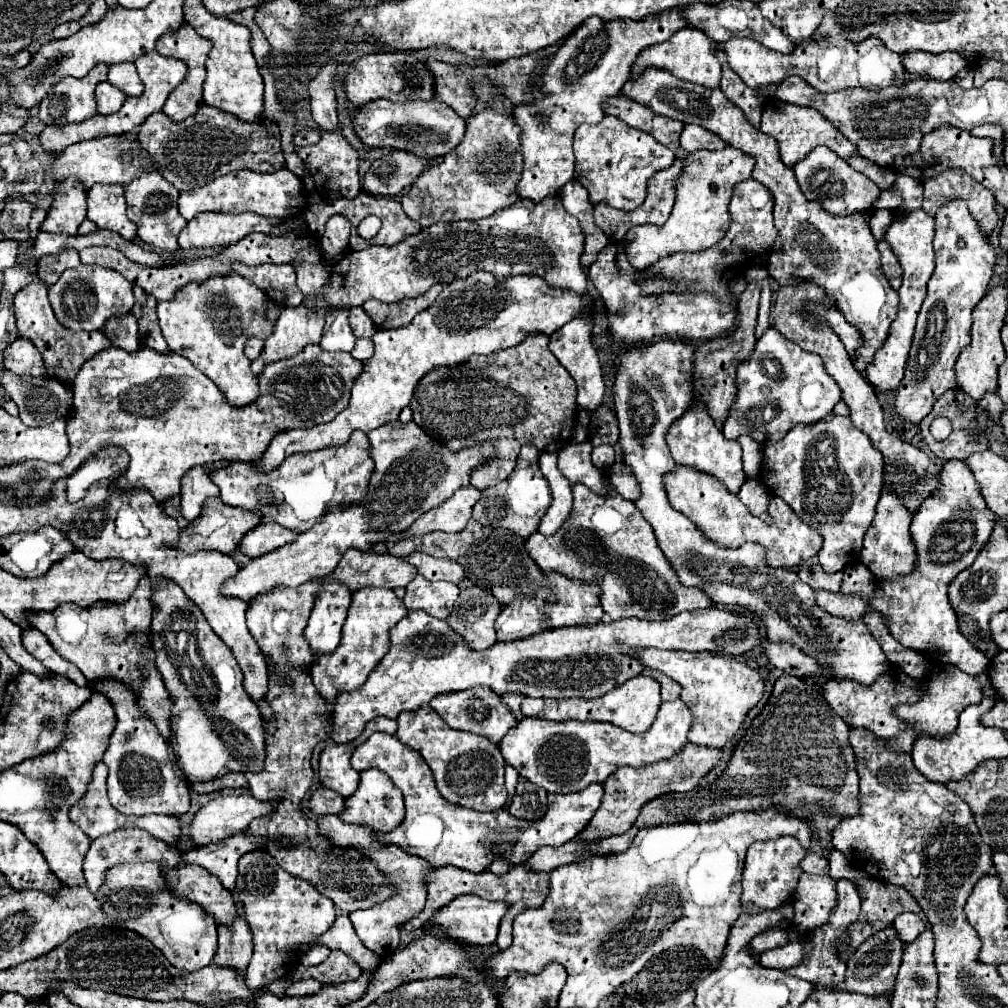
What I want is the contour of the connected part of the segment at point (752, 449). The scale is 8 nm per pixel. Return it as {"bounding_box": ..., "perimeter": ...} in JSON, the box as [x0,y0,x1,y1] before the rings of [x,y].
{"bounding_box":[739,436,761,478],"perimeter":[[[741,436],[739,444],[743,448],[743,468],[747,478],[757,478],[761,470],[761,448],[757,448],[757,442],[747,436]]]}

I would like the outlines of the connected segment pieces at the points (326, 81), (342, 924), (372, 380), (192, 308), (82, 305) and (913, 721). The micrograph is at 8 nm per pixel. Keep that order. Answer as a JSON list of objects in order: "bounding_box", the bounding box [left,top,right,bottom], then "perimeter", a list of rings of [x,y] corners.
[{"bounding_box":[309,64,339,130],"perimeter":[[[325,64],[317,72],[317,78],[309,82],[311,114],[323,130],[339,130],[337,124],[337,102],[335,102],[335,70],[337,64]]]},{"bounding_box":[299,914,381,970],"perimeter":[[[341,914],[337,916],[335,924],[321,934],[319,938],[315,938],[315,942],[307,942],[307,946],[299,948],[299,956],[307,954],[311,946],[327,946],[329,950],[341,950],[345,952],[351,960],[355,960],[363,970],[377,970],[381,964],[381,958],[377,954],[373,954],[373,950],[367,950],[367,946],[363,946],[363,942],[359,940],[359,936],[353,930],[353,924],[349,920],[349,916]]]},{"bounding_box":[263,272,589,470],"perimeter":[[[475,272],[469,278],[447,284],[435,304],[417,314],[409,326],[377,330],[373,336],[375,354],[363,362],[363,372],[351,388],[353,396],[343,414],[337,414],[327,424],[277,434],[265,452],[263,468],[273,470],[295,452],[341,446],[355,430],[369,434],[377,426],[397,420],[399,412],[409,406],[417,382],[427,372],[441,366],[459,366],[473,354],[493,354],[497,350],[511,348],[531,332],[551,336],[589,304],[589,296],[579,296],[569,290],[555,290],[537,276],[509,276],[505,280],[497,280],[489,272]]]},{"bounding_box":[157,274,273,408],"perimeter":[[[231,274],[225,278],[211,278],[203,284],[187,284],[179,294],[175,294],[173,300],[169,302],[159,302],[157,304],[157,316],[159,316],[159,326],[165,336],[165,342],[169,344],[169,350],[175,354],[181,354],[189,358],[201,372],[205,372],[217,388],[225,394],[225,400],[235,406],[243,408],[249,406],[259,398],[259,378],[251,372],[251,360],[245,356],[243,346],[247,337],[256,337],[266,340],[273,332],[273,324],[265,318],[265,294],[259,290],[253,282],[245,280],[239,274]]]},{"bounding_box":[49,266,135,330],"perimeter":[[[79,266],[73,270],[65,270],[61,278],[49,286],[49,302],[57,320],[69,330],[103,330],[105,322],[113,316],[131,312],[135,298],[133,298],[133,284],[123,278],[123,274],[115,270],[107,270],[103,266]]]},{"bounding_box":[881,664,983,754],"perimeter":[[[937,664],[929,676],[925,694],[919,702],[915,704],[899,704],[895,706],[893,714],[905,722],[905,730],[901,730],[895,738],[883,738],[881,742],[887,746],[887,750],[895,752],[895,754],[909,754],[913,750],[913,742],[927,734],[927,736],[947,736],[953,734],[953,730],[957,728],[957,720],[963,708],[967,708],[969,704],[977,704],[983,698],[983,688],[979,686],[979,680],[975,676],[969,676],[965,672],[961,672],[959,668],[951,666],[951,664]]]}]

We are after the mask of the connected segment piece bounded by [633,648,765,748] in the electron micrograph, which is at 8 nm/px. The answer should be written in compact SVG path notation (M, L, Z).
M641 648L633 652L633 658L643 666L663 672L675 682L681 684L681 700L687 702L695 716L693 730L689 732L689 740L699 746L723 748L727 740L737 732L745 714L761 700L763 696L763 678L759 672L749 666L729 660L725 656L717 656L711 652L683 652L683 650L655 650Z

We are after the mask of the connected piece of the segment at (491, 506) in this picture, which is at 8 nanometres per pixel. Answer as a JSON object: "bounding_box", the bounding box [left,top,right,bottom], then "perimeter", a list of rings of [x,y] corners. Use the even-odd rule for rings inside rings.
{"bounding_box":[473,446,551,538],"perimeter":[[[523,446],[511,476],[499,482],[497,486],[483,490],[483,498],[473,508],[473,518],[483,526],[507,528],[521,538],[529,538],[533,532],[537,532],[539,522],[547,512],[547,506],[551,504],[551,492],[547,480],[539,470],[537,460],[539,460],[539,450],[535,450],[535,446]]]}

